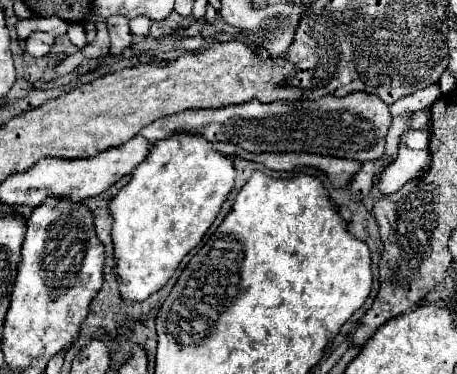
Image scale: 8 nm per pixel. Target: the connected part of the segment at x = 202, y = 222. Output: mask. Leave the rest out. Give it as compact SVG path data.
M177 131L175 135L169 135L169 139L161 139L151 145L147 159L133 171L131 181L111 201L115 271L121 277L119 287L123 299L143 301L173 277L181 259L201 243L203 235L215 221L233 187L233 179L233 159L215 151L213 143L197 133Z

